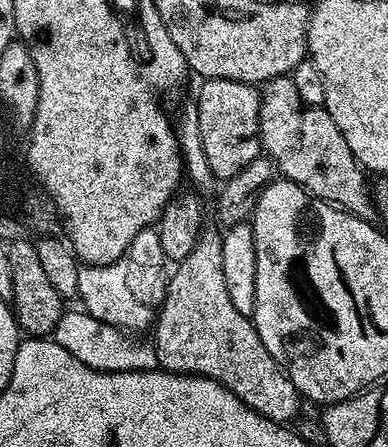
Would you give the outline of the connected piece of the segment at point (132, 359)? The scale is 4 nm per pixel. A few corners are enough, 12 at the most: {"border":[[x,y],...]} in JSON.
{"border":[[82,310],[52,337],[97,371],[159,367],[153,345]]}

